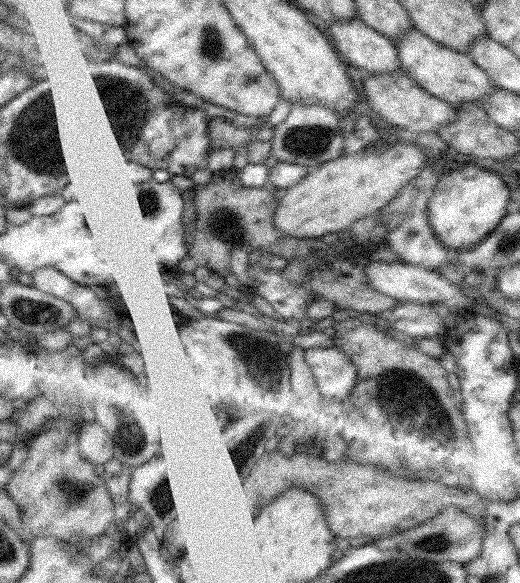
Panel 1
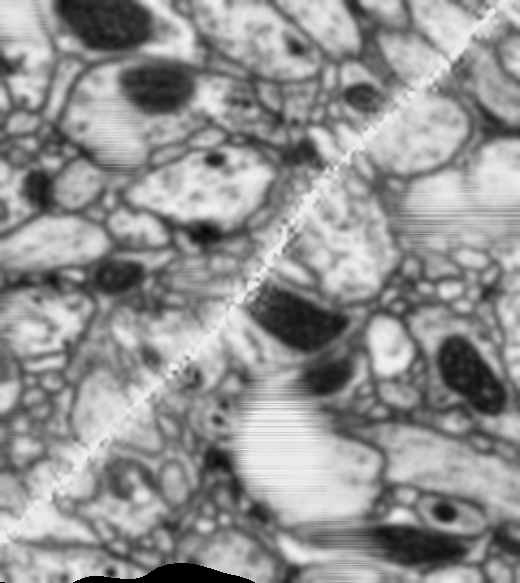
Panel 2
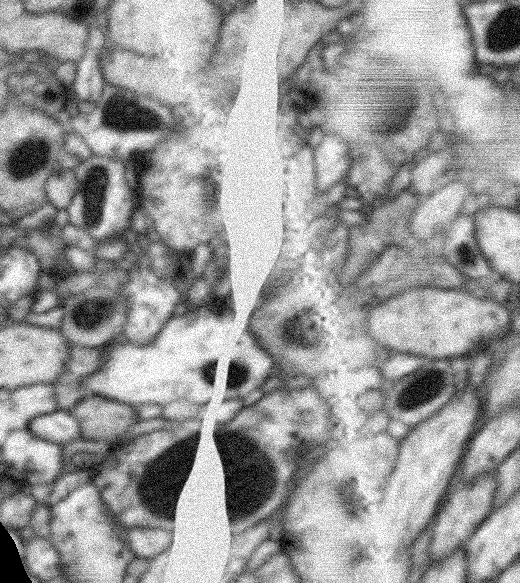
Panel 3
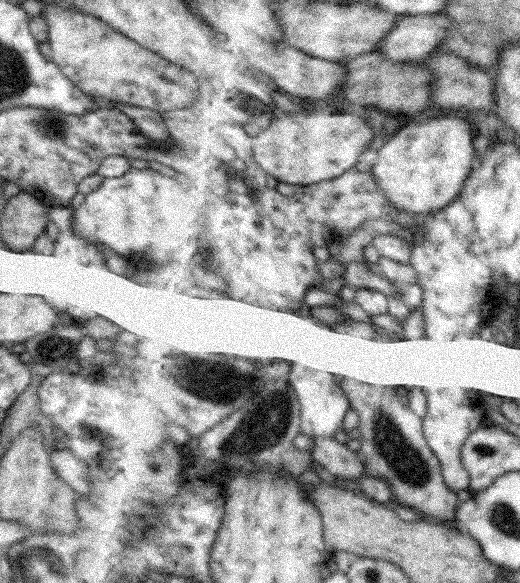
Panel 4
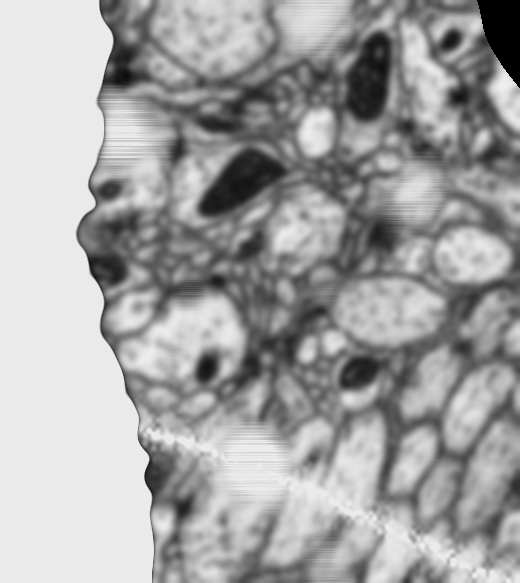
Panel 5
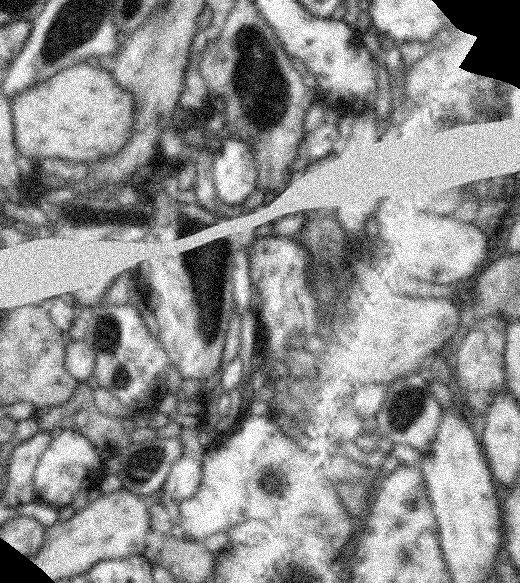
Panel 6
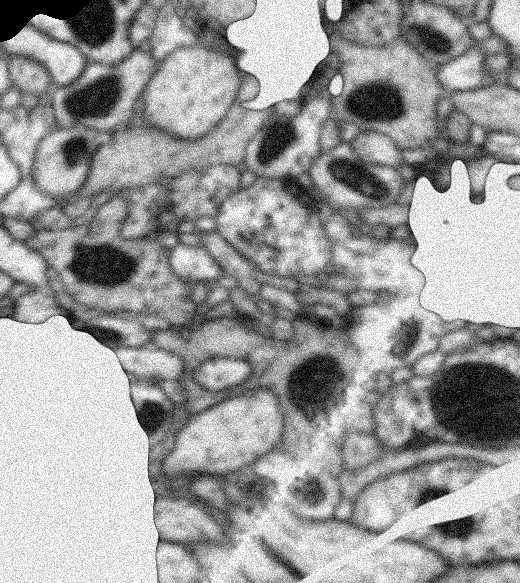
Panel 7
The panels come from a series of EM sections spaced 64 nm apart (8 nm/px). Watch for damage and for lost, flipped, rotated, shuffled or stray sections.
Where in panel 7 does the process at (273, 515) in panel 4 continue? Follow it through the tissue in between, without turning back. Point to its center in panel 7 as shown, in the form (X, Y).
(189, 95)

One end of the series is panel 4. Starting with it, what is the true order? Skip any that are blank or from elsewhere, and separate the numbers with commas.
4, 2, 5, 6, 1, 3, 7

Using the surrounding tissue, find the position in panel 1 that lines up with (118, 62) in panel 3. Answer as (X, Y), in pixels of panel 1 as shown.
(175, 548)

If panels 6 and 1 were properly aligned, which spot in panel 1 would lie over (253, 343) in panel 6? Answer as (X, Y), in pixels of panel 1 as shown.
(233, 297)

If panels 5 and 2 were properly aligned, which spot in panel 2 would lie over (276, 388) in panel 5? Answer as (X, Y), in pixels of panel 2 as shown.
(284, 120)

